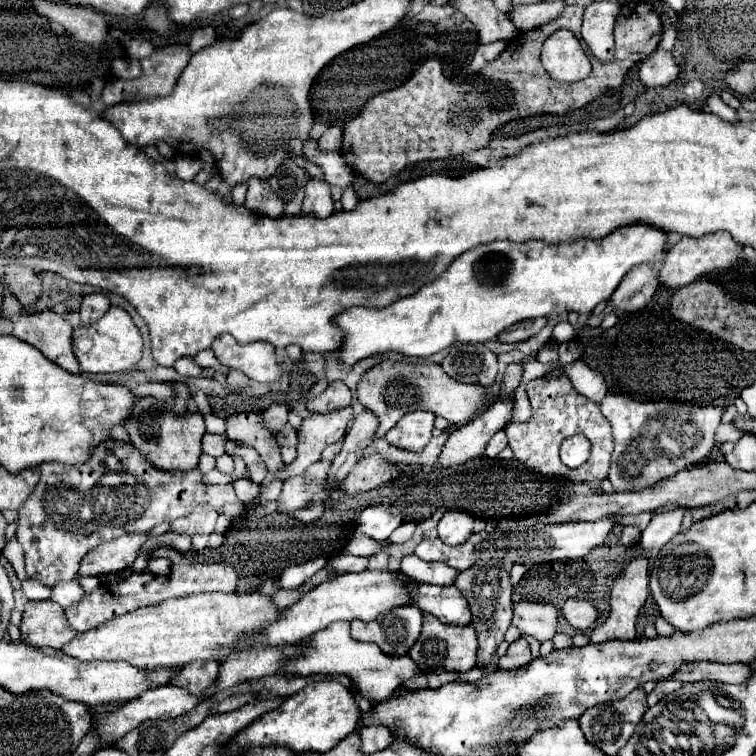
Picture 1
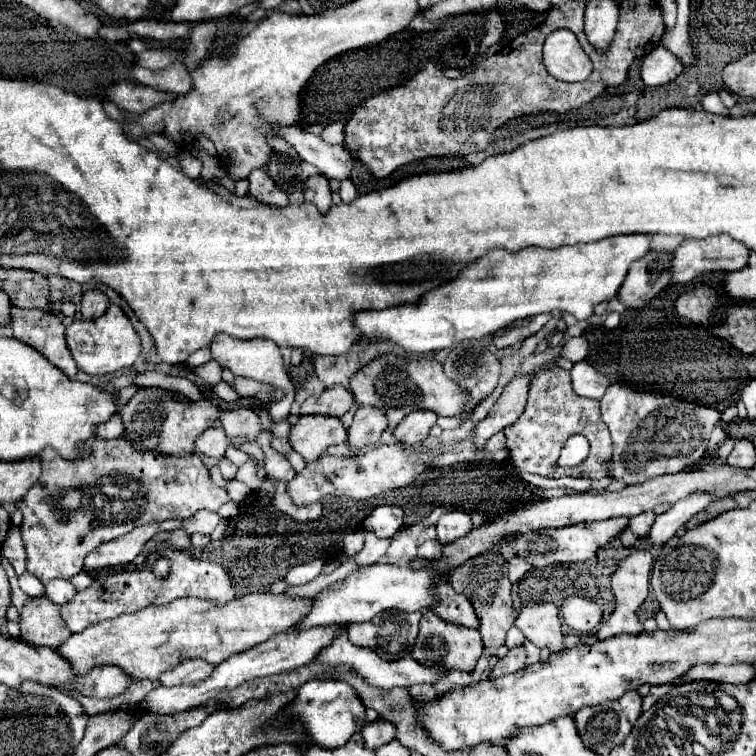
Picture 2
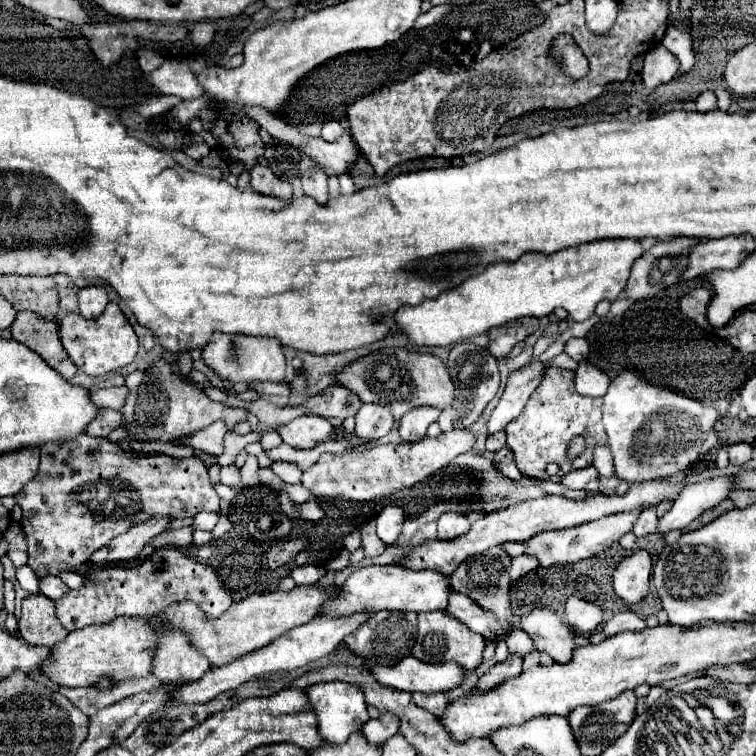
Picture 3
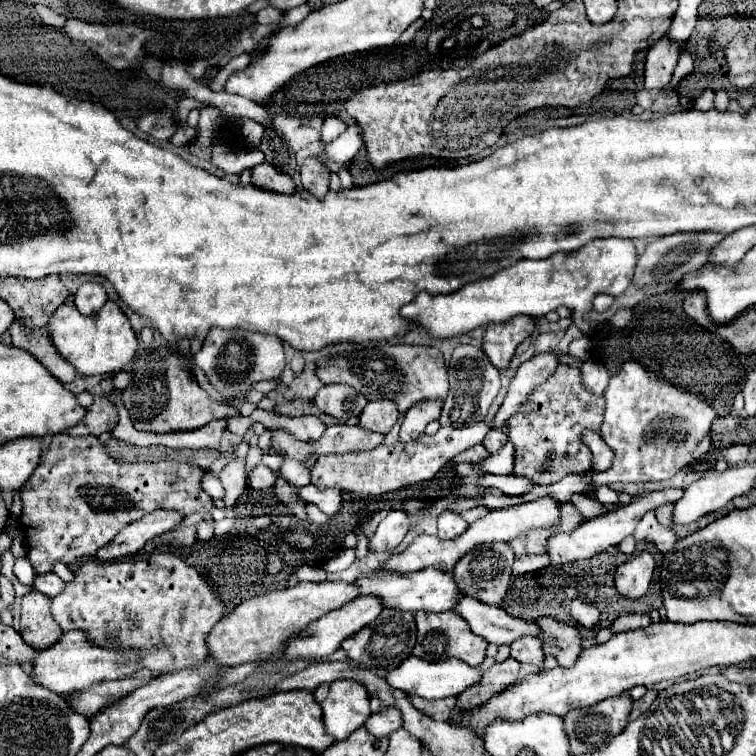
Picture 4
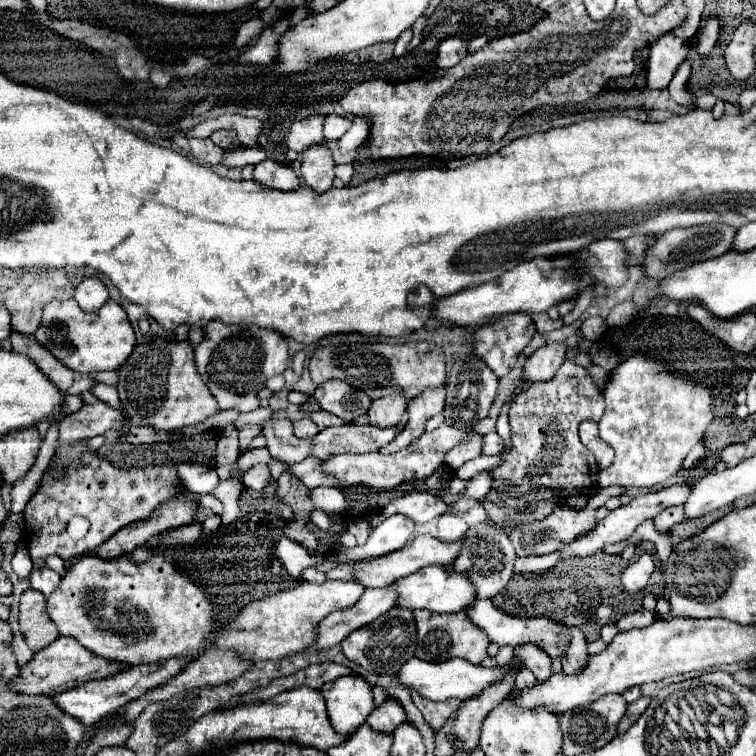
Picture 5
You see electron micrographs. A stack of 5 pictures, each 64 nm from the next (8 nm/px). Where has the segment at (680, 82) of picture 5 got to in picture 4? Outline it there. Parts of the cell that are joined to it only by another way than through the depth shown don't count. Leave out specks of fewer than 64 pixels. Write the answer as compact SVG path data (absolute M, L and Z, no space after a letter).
M682 46L682 52L680 52L680 62L678 62L678 66L676 66L676 72L674 72L674 78L672 78L670 86L678 86L680 78L684 78L686 74L690 74L690 72L692 72L692 68L694 68L694 60L692 60L690 52L686 50L686 46Z

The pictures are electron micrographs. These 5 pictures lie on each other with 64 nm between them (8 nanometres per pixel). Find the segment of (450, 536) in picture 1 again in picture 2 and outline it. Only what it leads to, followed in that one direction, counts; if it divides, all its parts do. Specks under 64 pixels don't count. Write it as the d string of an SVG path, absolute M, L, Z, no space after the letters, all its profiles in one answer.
M452 510L438 520L438 540L442 544L452 544L472 532L472 520L466 512Z

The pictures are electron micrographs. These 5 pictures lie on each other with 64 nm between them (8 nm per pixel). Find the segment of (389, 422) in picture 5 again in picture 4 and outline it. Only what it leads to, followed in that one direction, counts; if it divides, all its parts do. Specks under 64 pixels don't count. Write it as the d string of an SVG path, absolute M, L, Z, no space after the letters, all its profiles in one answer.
M374 400L374 402L366 404L366 408L362 410L362 414L358 418L360 418L358 426L362 430L388 434L390 428L400 418L400 412L396 412L396 404L390 404L388 400Z

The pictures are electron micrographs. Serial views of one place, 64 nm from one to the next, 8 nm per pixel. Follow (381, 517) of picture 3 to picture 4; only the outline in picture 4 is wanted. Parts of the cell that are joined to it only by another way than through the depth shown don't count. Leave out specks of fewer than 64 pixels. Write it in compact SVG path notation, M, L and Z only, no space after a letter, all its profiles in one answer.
M390 510L388 516L378 524L374 544L384 550L392 550L404 540L406 534L408 534L408 514L402 510Z

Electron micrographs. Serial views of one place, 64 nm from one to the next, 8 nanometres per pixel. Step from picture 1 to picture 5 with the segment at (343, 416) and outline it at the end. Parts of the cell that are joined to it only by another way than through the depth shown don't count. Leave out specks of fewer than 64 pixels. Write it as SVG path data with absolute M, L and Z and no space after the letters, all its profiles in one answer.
M312 418L294 420L292 426L294 426L294 436L298 436L298 438L314 438L320 432L318 424Z

